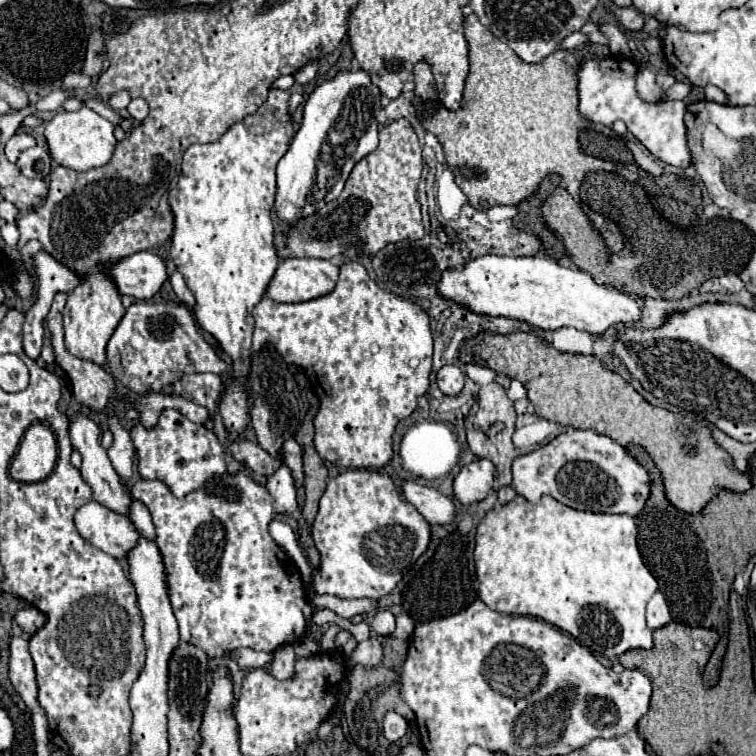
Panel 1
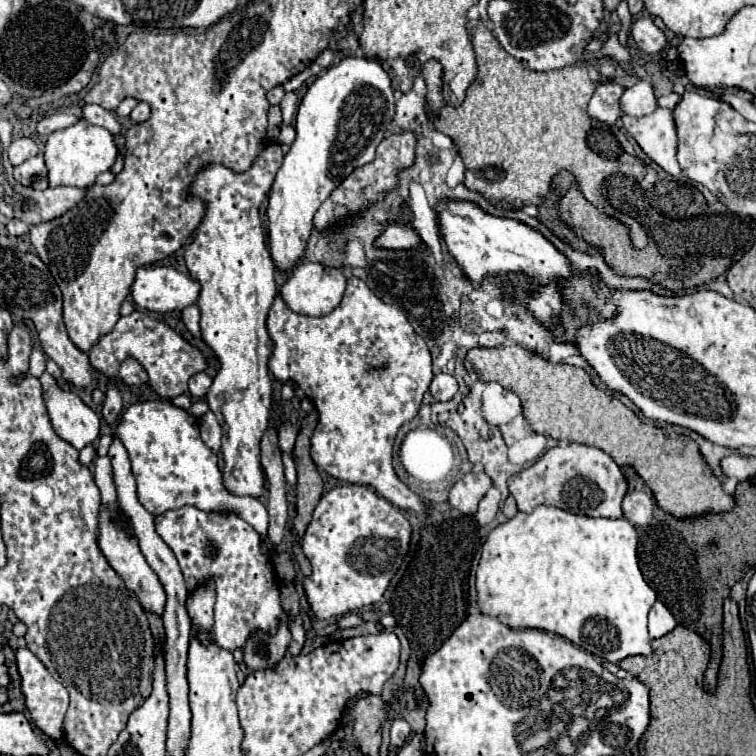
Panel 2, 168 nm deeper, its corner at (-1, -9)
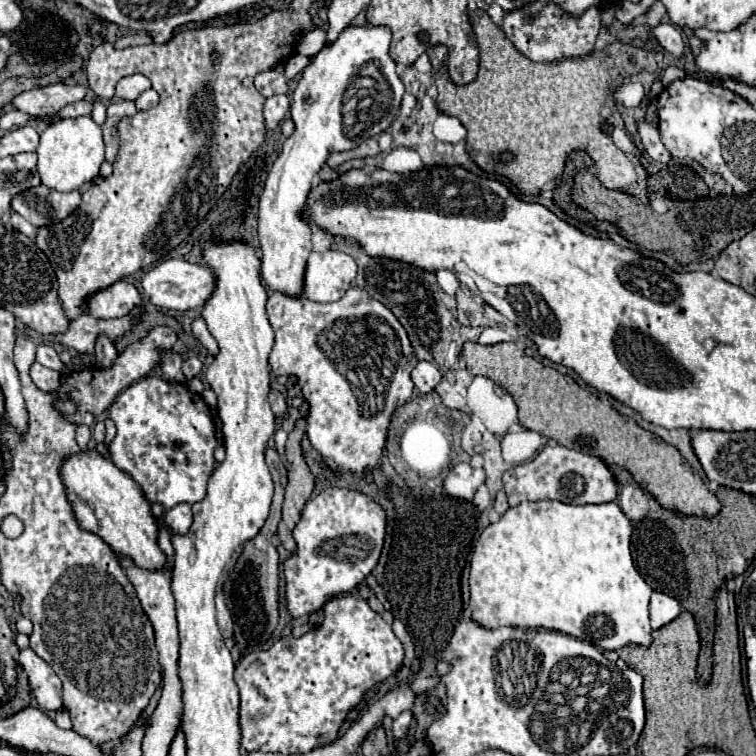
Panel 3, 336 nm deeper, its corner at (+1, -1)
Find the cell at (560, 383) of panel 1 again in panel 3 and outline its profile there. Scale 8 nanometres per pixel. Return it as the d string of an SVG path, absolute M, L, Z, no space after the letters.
M513 341L497 345L465 343L461 357L473 375L489 377L509 395L513 395L519 407L519 423L523 427L537 431L547 439L555 439L569 449L577 449L589 455L595 453L607 465L615 463L625 467L635 477L635 481L665 509L707 517L719 513L719 499L707 489L703 477L693 471L691 463L679 453L679 449L659 441L659 437L655 437L651 431L639 427L635 419L615 411L605 397L597 397L583 389L569 375L559 373L551 365L545 367L533 357L527 357Z

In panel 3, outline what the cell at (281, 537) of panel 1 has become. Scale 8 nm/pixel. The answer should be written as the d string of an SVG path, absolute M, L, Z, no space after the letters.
M145 377L133 383L131 387L127 387L115 399L115 403L109 407L109 417L117 425L117 435L109 445L111 459L115 467L131 475L131 479L141 487L147 501L151 503L159 501L165 509L171 509L177 503L193 505L205 497L209 471L215 469L213 451L217 445L217 435L209 415L209 407L205 405L201 395L191 393L187 385L181 385L181 383L169 383L161 377Z

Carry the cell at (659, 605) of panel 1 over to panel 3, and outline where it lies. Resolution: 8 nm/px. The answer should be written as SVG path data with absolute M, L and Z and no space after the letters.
M655 591L651 595L649 613L651 613L651 629L659 629L659 627L671 623L681 613L681 607L673 597Z

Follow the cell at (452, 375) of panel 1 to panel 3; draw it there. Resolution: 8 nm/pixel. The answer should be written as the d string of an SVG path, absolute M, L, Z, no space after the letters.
M419 361L417 367L411 373L415 387L421 393L431 393L439 383L441 383L441 371L435 363L431 361Z

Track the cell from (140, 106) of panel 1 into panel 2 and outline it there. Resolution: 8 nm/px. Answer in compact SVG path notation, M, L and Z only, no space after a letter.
M141 101L133 111L131 111L131 121L135 121L135 123L141 123L141 121L147 121L149 119L149 115L151 115L151 107L149 107L149 103L145 103L145 101Z

